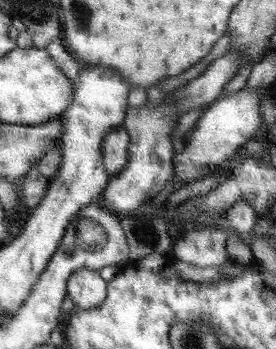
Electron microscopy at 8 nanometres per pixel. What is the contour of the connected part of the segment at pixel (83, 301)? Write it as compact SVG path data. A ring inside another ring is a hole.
M81 268L74 271L67 283L67 294L75 307L81 310L95 309L106 298L108 282L98 270Z

